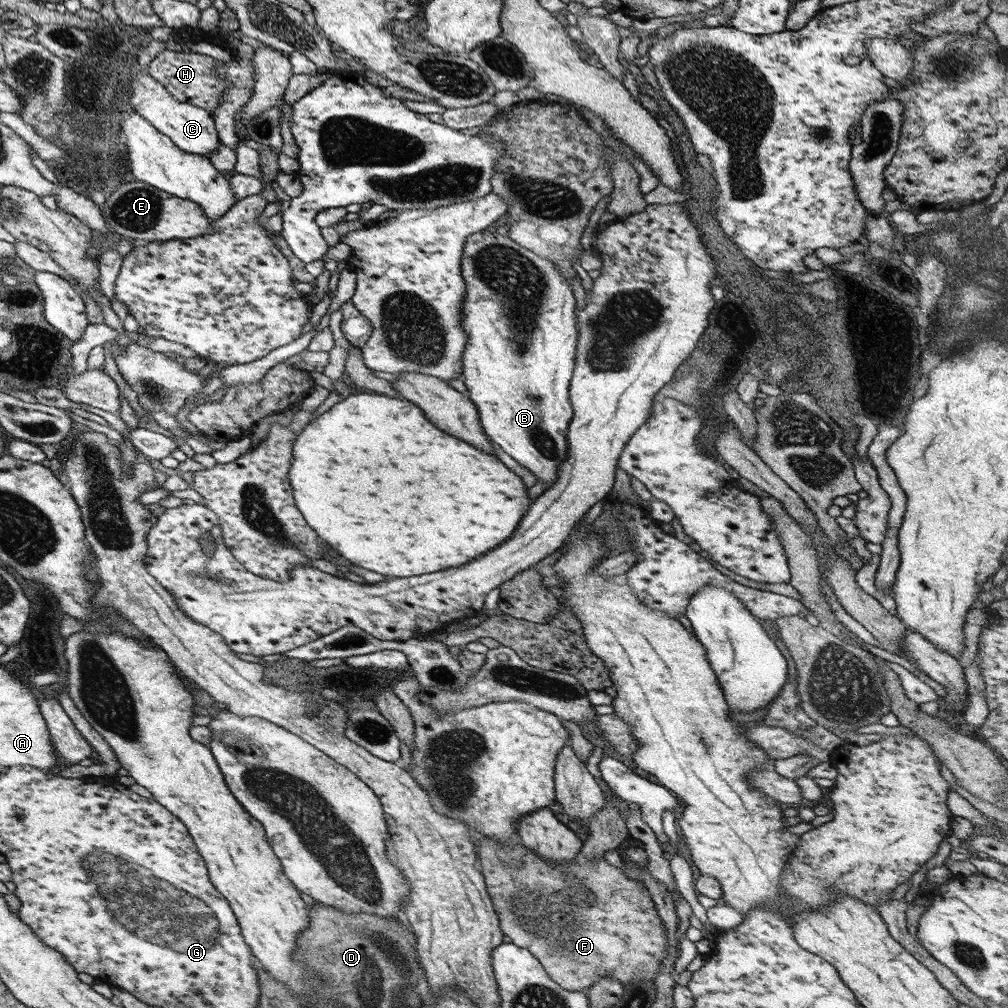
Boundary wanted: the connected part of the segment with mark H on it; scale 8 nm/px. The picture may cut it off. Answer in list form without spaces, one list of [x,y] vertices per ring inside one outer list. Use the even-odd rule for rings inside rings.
[[[164,49],[147,64],[147,72],[155,81],[167,89],[167,93],[171,94],[173,99],[179,102],[191,103],[193,106],[211,113],[219,103],[219,95],[227,87],[227,82],[223,82],[215,74],[215,69],[219,65],[221,65],[219,60],[214,60],[209,56],[203,56],[195,52],[189,54],[184,54],[183,51],[170,52]]]

